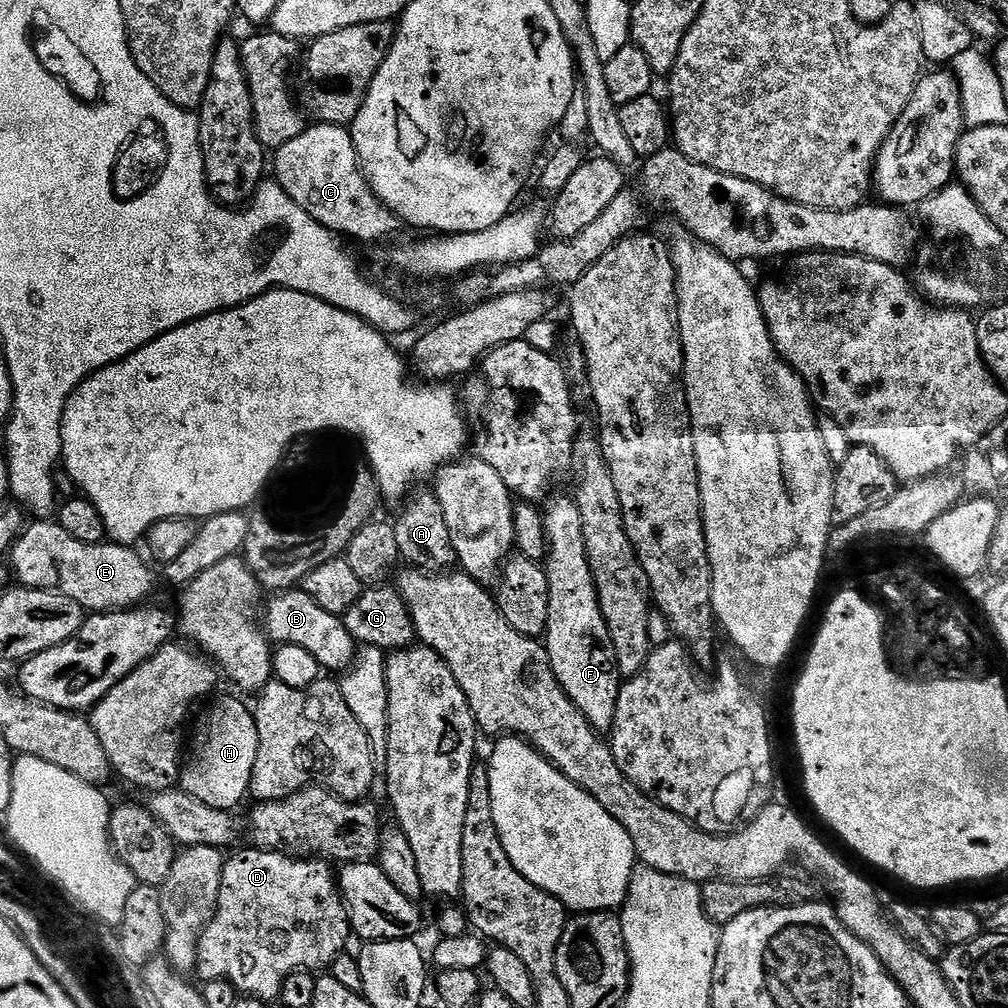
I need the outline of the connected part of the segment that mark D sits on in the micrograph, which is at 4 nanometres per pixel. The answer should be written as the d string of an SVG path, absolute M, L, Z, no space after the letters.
M248 846L245 852L233 851L224 861L222 870L222 886L218 894L216 903L216 913L212 921L206 925L203 934L200 936L200 945L198 946L199 962L196 964L195 975L201 976L201 981L210 980L229 980L236 987L237 993L253 996L255 1000L265 1002L279 1001L280 991L285 982L296 972L306 972L317 970L316 968L327 969L335 962L336 957L345 951L350 937L350 925L348 922L348 909L344 906L344 897L340 894L340 885L338 883L337 873L329 861L319 858L297 858L291 854L285 854L283 851L269 852L261 850L255 846Z

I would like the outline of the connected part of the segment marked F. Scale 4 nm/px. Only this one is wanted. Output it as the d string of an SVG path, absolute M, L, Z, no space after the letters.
M549 495L542 504L547 544L544 569L550 594L547 626L542 633L542 643L548 651L549 664L562 690L596 733L608 734L612 731L614 714L618 710L618 694L622 683L620 667L586 554L582 514L571 495L556 495Z

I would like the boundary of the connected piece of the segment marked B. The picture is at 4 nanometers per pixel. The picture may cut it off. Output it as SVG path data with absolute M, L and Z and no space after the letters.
M303 590L281 591L271 598L268 609L262 612L262 627L273 645L302 646L302 650L314 654L321 669L328 671L329 668L337 674L352 668L358 645L354 638L350 638L341 617L330 614L330 610L322 610L322 606L318 606L318 602Z

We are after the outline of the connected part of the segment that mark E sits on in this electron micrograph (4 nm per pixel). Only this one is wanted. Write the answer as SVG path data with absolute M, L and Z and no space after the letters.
M58 522L32 523L21 531L10 549L11 575L15 579L17 576L23 587L60 593L80 603L89 613L134 609L149 599L152 572L144 565L145 557L135 552L135 547L111 542L78 542L78 538L70 538Z

